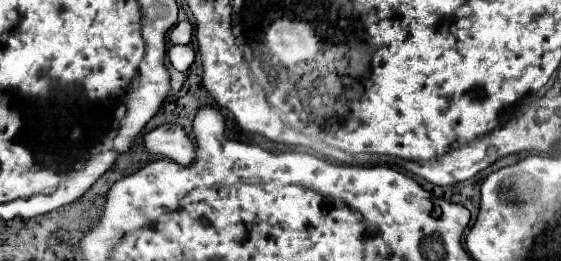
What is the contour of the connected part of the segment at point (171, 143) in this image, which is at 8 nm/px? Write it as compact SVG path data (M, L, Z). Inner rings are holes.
M162 124L144 134L144 146L150 154L170 158L182 166L188 166L194 158L194 144L180 124Z

